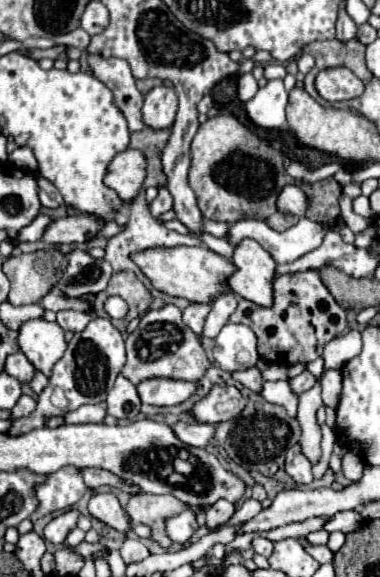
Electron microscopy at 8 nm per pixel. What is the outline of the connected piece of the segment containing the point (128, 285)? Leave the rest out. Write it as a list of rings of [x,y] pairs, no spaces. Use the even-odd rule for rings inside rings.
[[[120,271],[120,273],[114,273],[108,287],[96,295],[96,303],[94,303],[94,313],[96,317],[106,317],[106,311],[104,311],[104,301],[110,297],[110,295],[120,295],[130,311],[124,319],[112,319],[112,325],[118,329],[118,331],[126,331],[128,323],[134,319],[134,317],[140,317],[142,313],[146,313],[152,305],[152,295],[150,291],[144,287],[144,283],[132,273],[132,271]]]

